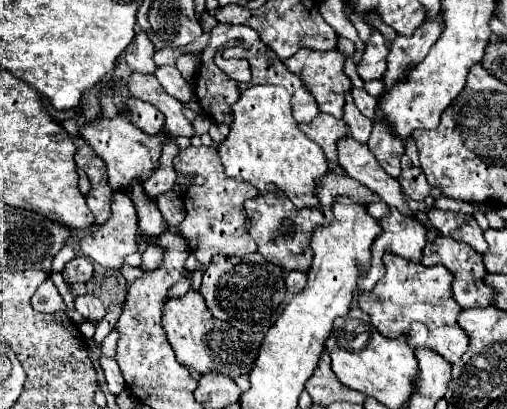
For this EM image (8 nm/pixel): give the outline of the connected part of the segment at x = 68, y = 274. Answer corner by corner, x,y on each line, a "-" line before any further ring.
76,258
70,260
64,270
62,276
68,284
80,284
80,282
88,282
92,278
92,262
84,260
84,258

